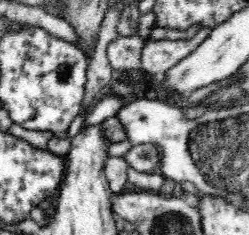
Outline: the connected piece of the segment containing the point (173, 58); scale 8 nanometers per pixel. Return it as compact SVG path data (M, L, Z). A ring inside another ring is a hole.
M201 27L194 38L166 41L147 38L142 43L140 65L143 71L158 76L166 74L186 58L209 34L212 27Z

